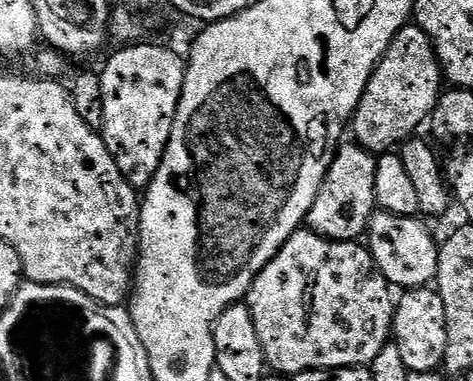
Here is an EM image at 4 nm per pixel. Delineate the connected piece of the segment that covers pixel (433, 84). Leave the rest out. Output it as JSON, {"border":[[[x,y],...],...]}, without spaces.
{"border":[[[403,25],[398,35],[372,73],[370,83],[358,103],[350,122],[350,133],[355,144],[373,155],[391,153],[413,136],[420,124],[431,118],[440,94],[445,88],[446,78],[434,47],[419,25]]]}

